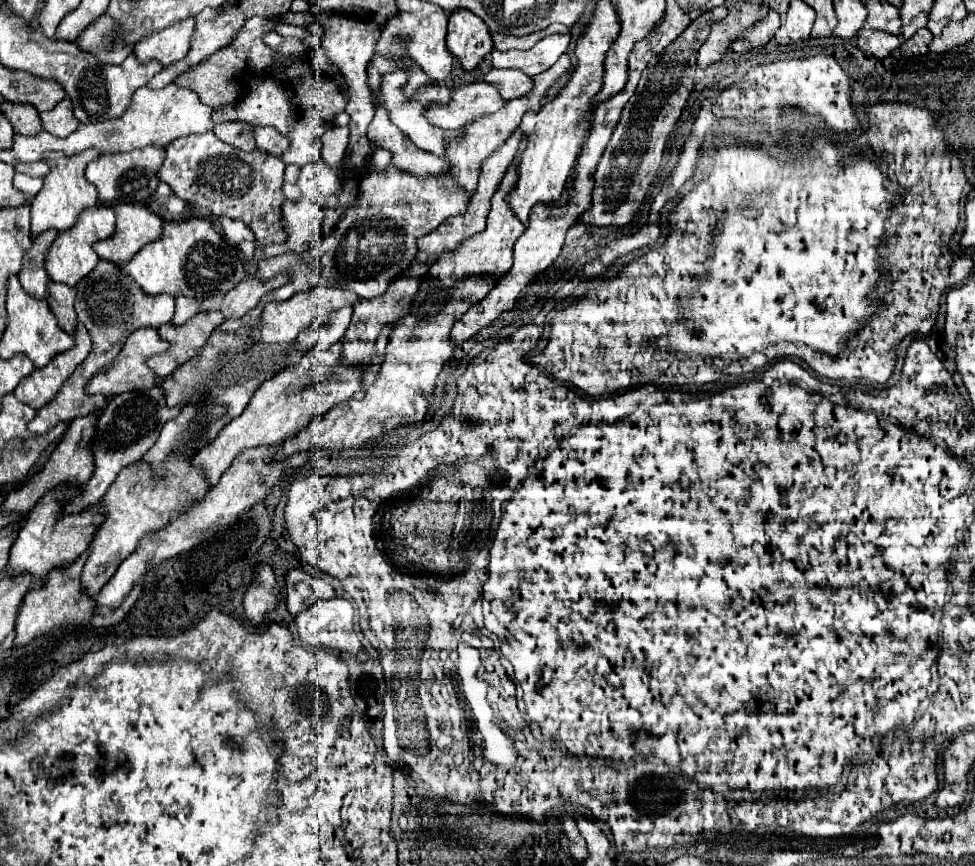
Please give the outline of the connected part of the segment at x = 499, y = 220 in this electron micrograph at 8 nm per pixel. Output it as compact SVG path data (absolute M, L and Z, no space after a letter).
M511 164L507 168L507 174L503 176L503 182L499 184L499 190L491 198L491 212L487 216L487 228L481 234L475 234L473 238L459 244L459 248L455 252L441 254L439 260L431 266L429 276L441 276L441 282L445 278L445 282L447 282L445 288L449 288L451 278L453 278L451 284L455 286L455 282L461 282L463 278L471 278L475 274L495 274L495 284L497 284L499 278L503 278L503 274L507 274L507 270L511 270L511 266L513 266L513 244L525 230L523 224L515 218L515 214L511 212L511 208L505 202L505 194L515 184L515 178L517 178L517 168Z

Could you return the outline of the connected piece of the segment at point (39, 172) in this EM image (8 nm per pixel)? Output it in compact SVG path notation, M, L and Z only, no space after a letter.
M29 162L29 164L17 164L15 170L17 172L25 172L29 176L47 176L51 166L47 162Z

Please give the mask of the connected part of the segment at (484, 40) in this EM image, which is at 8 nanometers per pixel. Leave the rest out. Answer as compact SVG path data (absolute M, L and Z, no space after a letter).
M457 10L449 18L447 48L461 62L465 72L473 72L493 52L493 38L487 26L469 10Z

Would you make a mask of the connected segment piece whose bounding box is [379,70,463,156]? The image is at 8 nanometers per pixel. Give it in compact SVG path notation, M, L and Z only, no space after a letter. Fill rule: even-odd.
M397 70L397 72L391 72L387 76L383 76L383 86L381 86L381 92L379 92L379 98L385 100L385 106L389 110L389 116L391 116L391 122L403 130L421 150L427 150L435 156L445 156L447 152L447 144L453 140L453 138L461 138L463 132L461 130L443 130L443 128L437 128L437 126L431 126L425 118L425 112L427 112L427 106L433 106L435 102L447 102L447 98L451 98L451 90L447 86L425 86L421 88L413 98L411 102L403 96L401 92L401 86L403 82L407 80L407 74L405 70Z

